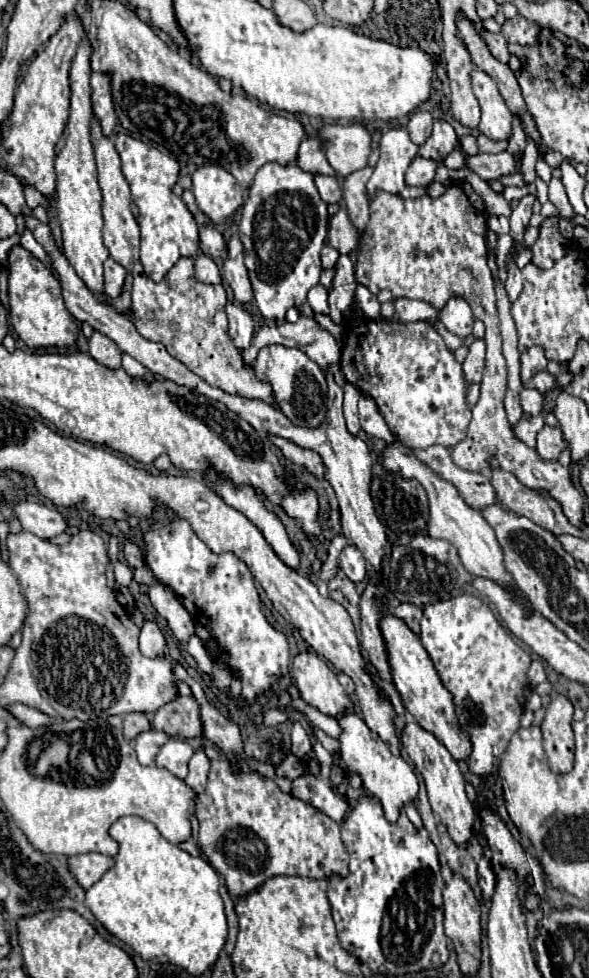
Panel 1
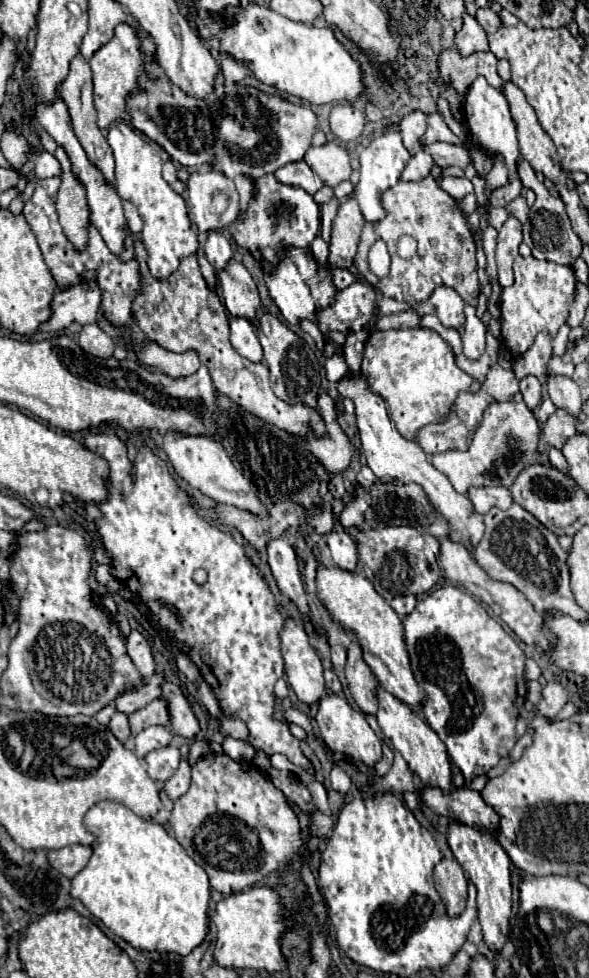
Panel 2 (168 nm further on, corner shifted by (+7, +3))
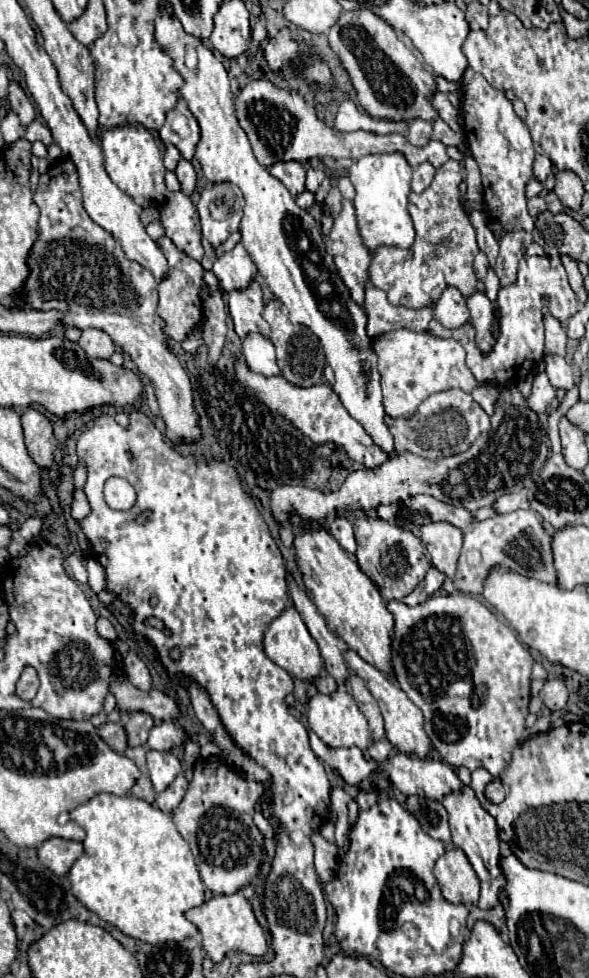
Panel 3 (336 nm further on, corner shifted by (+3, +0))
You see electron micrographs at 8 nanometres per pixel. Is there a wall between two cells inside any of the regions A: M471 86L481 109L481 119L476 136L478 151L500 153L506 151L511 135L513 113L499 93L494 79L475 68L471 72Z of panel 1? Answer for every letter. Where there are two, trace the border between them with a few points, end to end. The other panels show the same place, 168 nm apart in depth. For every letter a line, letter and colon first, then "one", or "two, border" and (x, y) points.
A: two, border (478, 134), (482, 132), (496, 140), (503, 138), (508, 140)

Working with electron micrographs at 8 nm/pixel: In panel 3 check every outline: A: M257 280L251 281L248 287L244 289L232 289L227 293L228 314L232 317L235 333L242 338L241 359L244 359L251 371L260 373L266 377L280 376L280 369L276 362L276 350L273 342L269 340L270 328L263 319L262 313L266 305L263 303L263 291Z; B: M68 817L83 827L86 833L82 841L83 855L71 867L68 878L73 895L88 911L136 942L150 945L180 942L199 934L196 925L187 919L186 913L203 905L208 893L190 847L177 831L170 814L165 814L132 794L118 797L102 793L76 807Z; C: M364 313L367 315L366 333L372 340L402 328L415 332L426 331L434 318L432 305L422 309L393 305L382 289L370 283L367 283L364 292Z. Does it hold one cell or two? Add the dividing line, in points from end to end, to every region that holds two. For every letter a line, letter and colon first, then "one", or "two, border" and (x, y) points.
A: two, border (268, 337), (251, 331), (242, 338)
B: one
C: one

